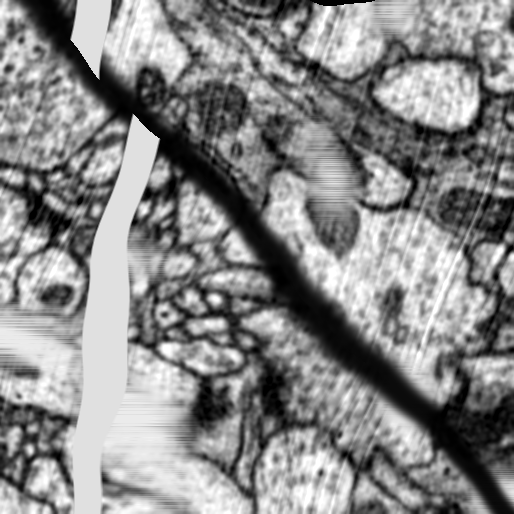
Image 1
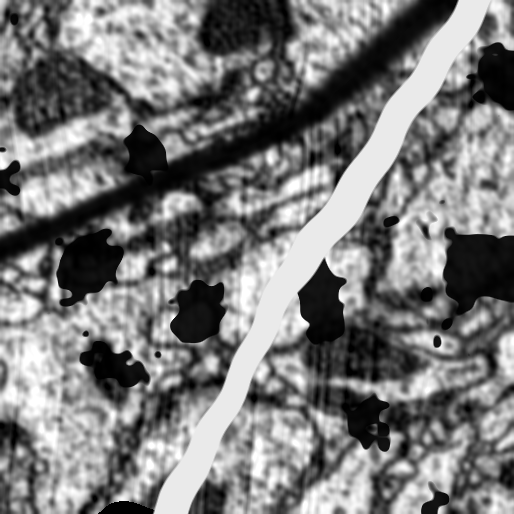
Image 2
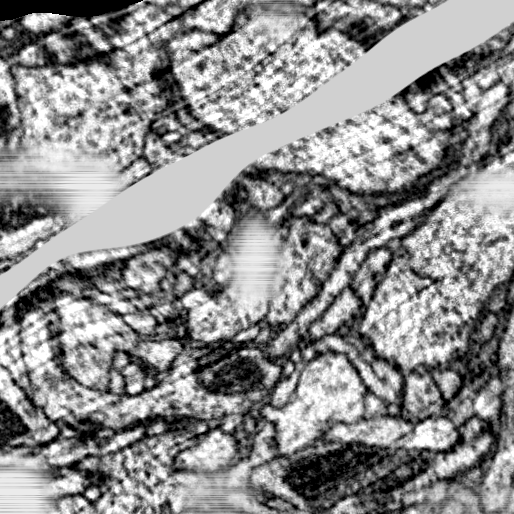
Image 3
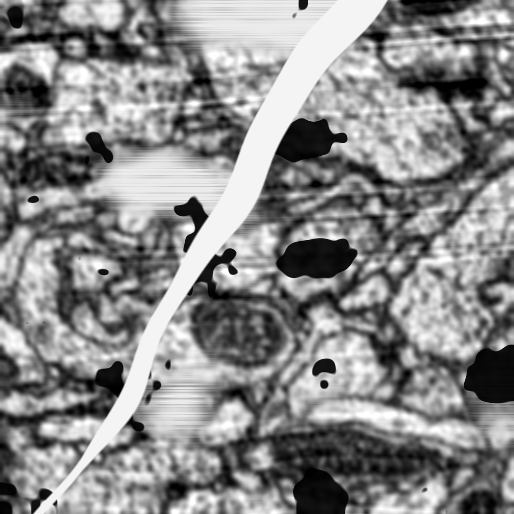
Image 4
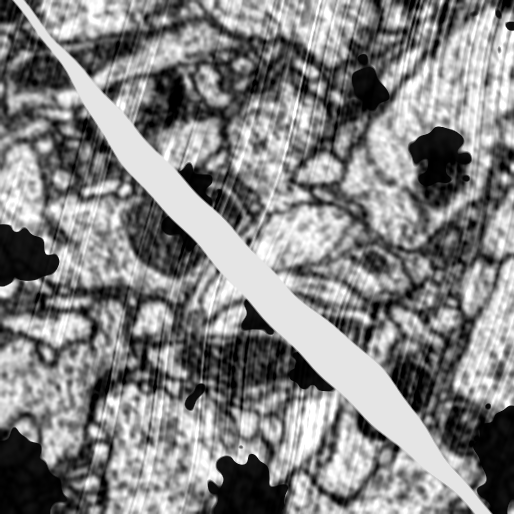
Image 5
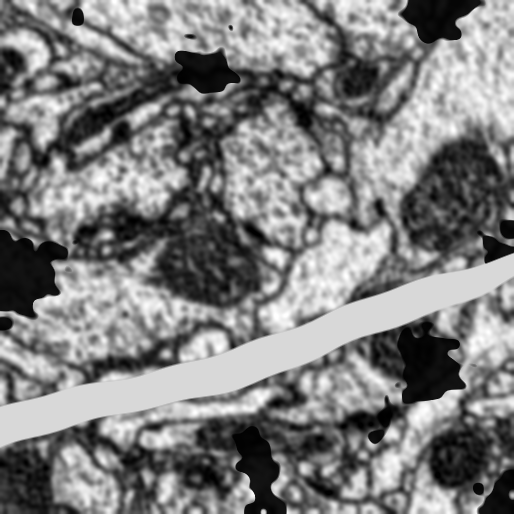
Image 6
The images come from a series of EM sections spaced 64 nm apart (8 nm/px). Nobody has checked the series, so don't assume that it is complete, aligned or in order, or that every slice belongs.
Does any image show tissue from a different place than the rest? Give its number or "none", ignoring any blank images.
1

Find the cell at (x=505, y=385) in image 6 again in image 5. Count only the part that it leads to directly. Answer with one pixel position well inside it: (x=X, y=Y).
(x=447, y=320)

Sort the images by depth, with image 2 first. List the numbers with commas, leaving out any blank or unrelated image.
2, 3, 4, 5, 6

